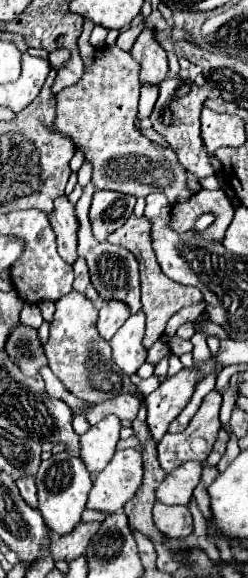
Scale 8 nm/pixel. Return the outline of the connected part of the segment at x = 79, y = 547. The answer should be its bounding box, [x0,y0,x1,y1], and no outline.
[51,523,101,561]

